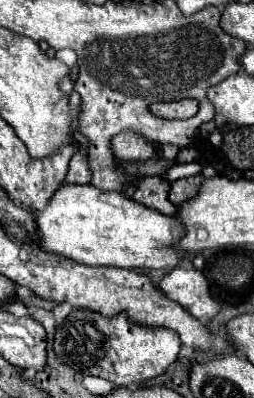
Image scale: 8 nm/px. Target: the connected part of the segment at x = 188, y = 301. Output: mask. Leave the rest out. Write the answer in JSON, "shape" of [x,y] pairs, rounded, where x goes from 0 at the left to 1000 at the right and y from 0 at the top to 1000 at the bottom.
{"shape":[[[689,673],[657,683],[626,724],[791,809],[823,809],[870,779],[870,764],[823,734],[815,698],[768,673]]]}

